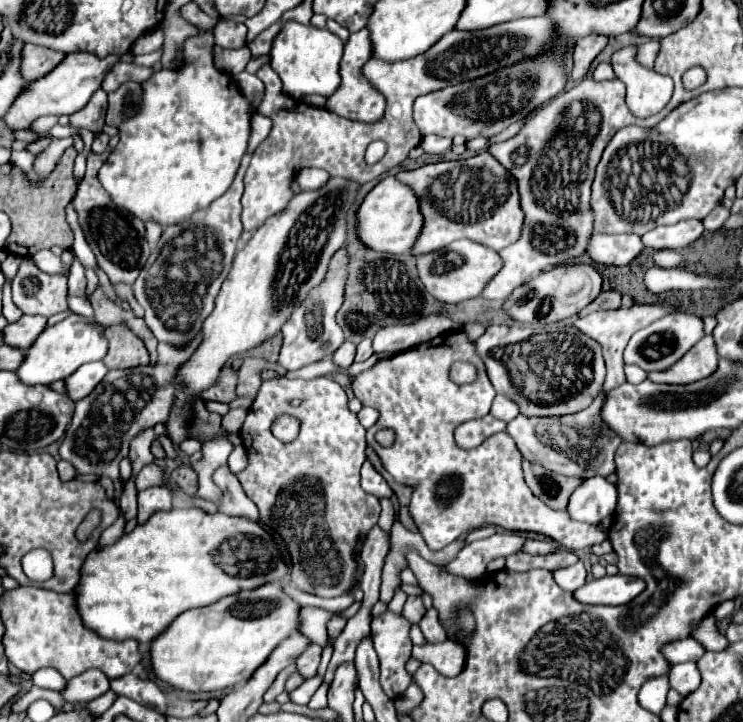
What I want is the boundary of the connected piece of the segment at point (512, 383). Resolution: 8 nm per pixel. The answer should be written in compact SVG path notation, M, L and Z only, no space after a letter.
M553 324L545 328L489 326L475 344L485 362L491 384L499 394L515 400L521 414L573 414L587 408L603 390L605 362L601 346L571 324Z

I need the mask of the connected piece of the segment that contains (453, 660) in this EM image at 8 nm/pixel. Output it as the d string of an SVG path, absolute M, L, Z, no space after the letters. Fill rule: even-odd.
M447 640L443 644L413 646L413 658L431 664L443 676L457 676L465 664L465 648Z

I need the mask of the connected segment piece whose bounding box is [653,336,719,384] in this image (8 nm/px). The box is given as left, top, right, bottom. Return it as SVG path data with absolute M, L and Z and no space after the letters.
M705 336L699 340L675 366L663 372L653 372L653 382L663 384L683 384L683 382L697 382L711 376L717 370L717 350L713 336Z

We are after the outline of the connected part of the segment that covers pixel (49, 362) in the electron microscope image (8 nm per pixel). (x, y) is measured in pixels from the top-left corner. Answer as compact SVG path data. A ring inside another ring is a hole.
M71 314L59 324L47 326L43 330L43 334L27 350L27 358L23 366L17 370L17 374L27 384L51 384L55 380L67 378L87 362L103 360L105 354L107 354L107 338L103 334L103 328L95 322L87 322L87 318L79 314Z

